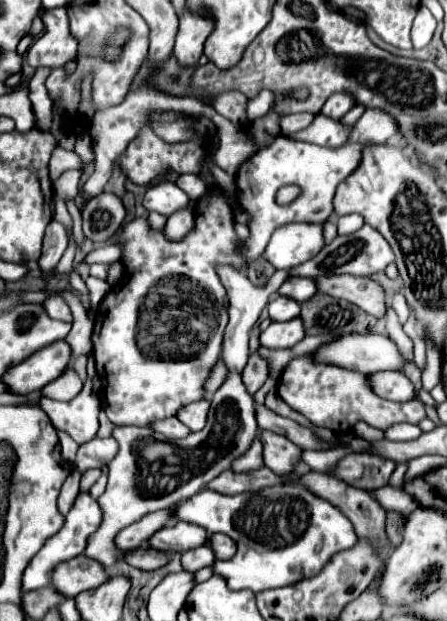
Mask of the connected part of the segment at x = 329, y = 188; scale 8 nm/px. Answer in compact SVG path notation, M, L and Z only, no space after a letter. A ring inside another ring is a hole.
M367 109L361 115L361 119L355 123L355 129L351 131L349 141L337 149L293 141L281 135L269 147L249 157L239 167L235 177L237 189L239 189L239 205L251 213L251 223L249 223L251 237L243 245L247 261L253 261L263 253L263 247L267 247L267 239L281 225L327 221L333 215L331 201L335 195L335 187L357 169L357 165L361 163L361 153L367 145L397 145L397 147L405 145L397 129L397 123L385 111ZM283 185L299 185L301 195L293 203L279 207L275 203L275 193Z

